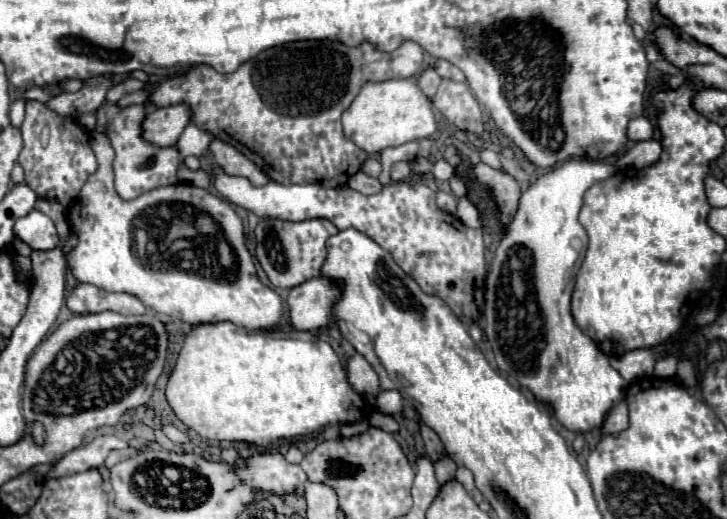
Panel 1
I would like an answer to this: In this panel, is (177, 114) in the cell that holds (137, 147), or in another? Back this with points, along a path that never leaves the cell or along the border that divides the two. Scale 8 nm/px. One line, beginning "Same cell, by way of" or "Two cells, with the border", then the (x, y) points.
Two cells, with the border (149, 108), (144, 120), (141, 122), (142, 139), (154, 147), (168, 148), (176, 146), (182, 131), (189, 122)

